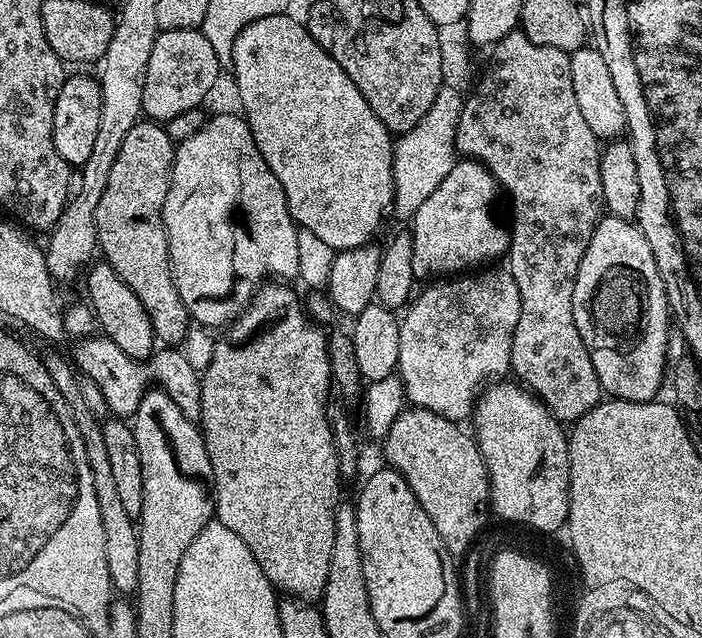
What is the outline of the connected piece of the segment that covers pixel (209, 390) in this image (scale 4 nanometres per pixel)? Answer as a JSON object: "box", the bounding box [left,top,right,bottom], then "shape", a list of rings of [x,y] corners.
{"box":[198,282,342,602],"shape":[[[268,282],[256,289],[256,295],[248,303],[248,308],[236,320],[227,325],[224,337],[212,348],[212,357],[208,365],[202,368],[200,385],[202,386],[202,410],[198,427],[204,438],[206,454],[212,467],[212,494],[214,497],[214,516],[222,526],[234,530],[246,546],[250,546],[250,554],[262,566],[262,574],[271,582],[272,587],[281,593],[297,600],[316,602],[324,595],[324,587],[330,574],[330,558],[334,554],[334,534],[336,533],[336,509],[342,503],[340,487],[342,481],[335,452],[335,442],[332,437],[328,408],[330,399],[328,391],[333,391],[332,371],[328,357],[328,336],[320,333],[308,321],[300,300],[292,288],[287,288],[284,282]]]}

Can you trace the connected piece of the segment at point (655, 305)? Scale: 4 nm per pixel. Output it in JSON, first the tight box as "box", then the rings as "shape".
{"box":[572,214,670,402],"shape":[[[611,214],[601,215],[586,246],[586,254],[582,254],[578,274],[574,277],[572,309],[574,326],[578,326],[578,334],[590,354],[590,362],[594,362],[594,374],[598,374],[601,393],[613,400],[626,402],[657,399],[661,395],[660,383],[666,380],[666,338],[670,327],[670,309],[650,242],[646,242],[632,220],[623,220]]]}

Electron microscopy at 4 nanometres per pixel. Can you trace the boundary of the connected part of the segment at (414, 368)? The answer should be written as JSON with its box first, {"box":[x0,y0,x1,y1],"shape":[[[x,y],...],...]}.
{"box":[398,266,520,422],"shape":[[[492,266],[475,274],[444,278],[439,282],[429,283],[425,288],[428,289],[421,296],[419,293],[407,305],[403,313],[405,316],[400,320],[398,375],[404,384],[404,398],[411,407],[428,410],[447,420],[464,422],[467,416],[469,419],[473,415],[477,399],[485,385],[503,377],[500,375],[507,373],[512,367],[510,350],[520,313],[518,282],[514,282],[507,267]]]}

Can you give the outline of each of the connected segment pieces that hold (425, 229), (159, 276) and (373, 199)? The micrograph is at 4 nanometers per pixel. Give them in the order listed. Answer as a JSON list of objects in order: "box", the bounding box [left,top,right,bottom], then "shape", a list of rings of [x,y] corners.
[{"box":[410,159,509,282],"shape":[[[457,159],[442,183],[412,215],[410,235],[417,281],[428,282],[449,274],[464,274],[491,265],[508,250],[509,229],[492,217],[492,203],[498,196],[496,179],[475,160]]]},{"box":[96,118,190,346],"shape":[[[144,118],[122,138],[115,158],[112,159],[110,174],[106,178],[106,186],[102,190],[102,198],[96,211],[96,242],[103,263],[108,264],[130,290],[138,296],[138,302],[146,306],[146,314],[150,314],[150,326],[154,330],[157,341],[164,346],[176,346],[188,332],[190,317],[182,298],[178,294],[178,286],[172,277],[172,263],[168,261],[168,239],[164,229],[164,199],[168,193],[168,179],[172,177],[172,154],[174,141],[168,137],[165,127],[151,119]]]},{"box":[230,14,394,252],"shape":[[[285,14],[258,18],[257,21],[250,22],[249,25],[241,29],[238,36],[234,38],[230,68],[232,68],[233,78],[236,79],[236,88],[240,91],[240,104],[244,107],[242,115],[248,121],[250,130],[254,134],[254,142],[258,146],[266,166],[270,166],[274,178],[278,178],[278,182],[286,194],[288,213],[291,214],[293,221],[301,229],[314,234],[315,238],[320,238],[326,247],[335,249],[336,252],[345,252],[363,244],[373,243],[377,239],[376,231],[379,230],[384,215],[389,215],[392,207],[392,195],[394,194],[392,145],[394,136],[389,132],[388,127],[376,117],[374,110],[370,110],[366,98],[362,98],[358,86],[354,86],[354,82],[350,82],[346,70],[342,70],[342,66],[338,66],[338,62],[334,62],[334,58],[330,58],[330,54],[326,54],[326,50],[322,50],[322,46],[318,46],[318,42],[308,39],[305,32],[301,31],[298,21]]]}]

